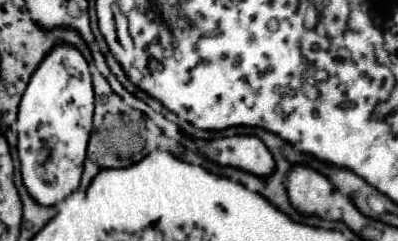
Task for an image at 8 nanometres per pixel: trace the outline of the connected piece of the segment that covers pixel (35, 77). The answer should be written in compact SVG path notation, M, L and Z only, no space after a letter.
M56 46L32 74L16 122L22 180L38 204L56 206L78 190L92 114L94 90L84 56L72 46Z

